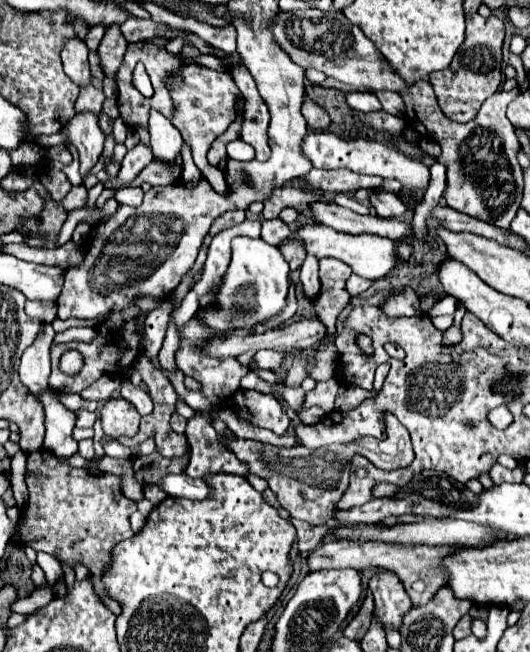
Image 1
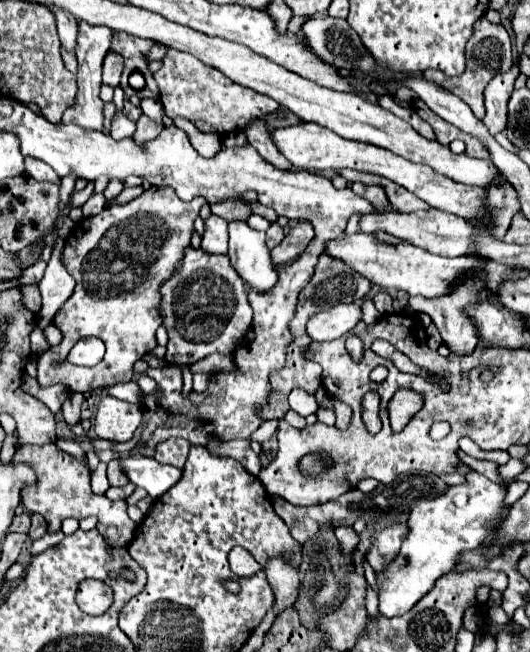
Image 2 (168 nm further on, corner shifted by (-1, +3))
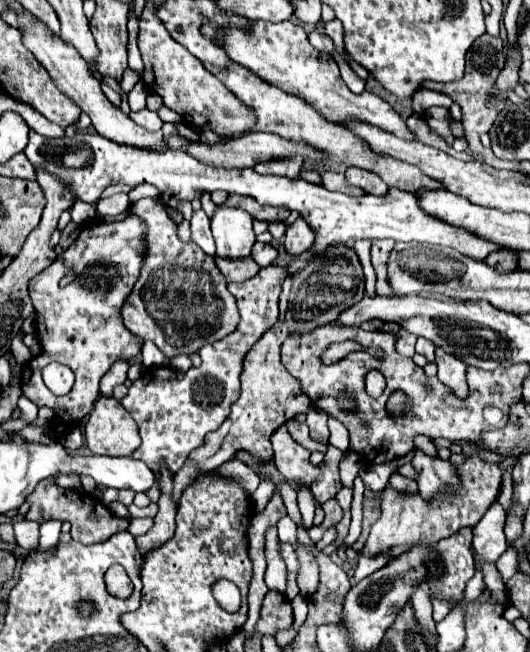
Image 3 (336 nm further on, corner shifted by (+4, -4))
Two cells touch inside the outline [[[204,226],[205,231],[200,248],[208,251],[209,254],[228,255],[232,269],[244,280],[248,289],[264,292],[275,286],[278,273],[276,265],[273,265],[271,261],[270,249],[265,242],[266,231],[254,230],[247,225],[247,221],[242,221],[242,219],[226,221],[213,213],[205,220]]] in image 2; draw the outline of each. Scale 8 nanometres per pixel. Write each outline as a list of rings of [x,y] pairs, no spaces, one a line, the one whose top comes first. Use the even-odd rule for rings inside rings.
[[[211,213],[204,223],[205,231],[203,232],[200,248],[208,251],[209,254],[228,255],[227,223],[226,219]]]
[[[242,219],[228,221],[227,229],[232,269],[244,280],[248,289],[258,292],[271,290],[278,280],[278,273],[265,242],[266,231],[254,230]]]

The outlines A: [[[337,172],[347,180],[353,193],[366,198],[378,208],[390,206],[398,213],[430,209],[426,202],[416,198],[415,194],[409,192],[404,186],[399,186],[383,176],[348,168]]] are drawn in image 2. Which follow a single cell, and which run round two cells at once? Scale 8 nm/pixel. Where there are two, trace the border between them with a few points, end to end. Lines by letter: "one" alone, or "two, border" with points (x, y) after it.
A: two, border (349, 184), (359, 181), (365, 184), (379, 185), (384, 190), (389, 205)

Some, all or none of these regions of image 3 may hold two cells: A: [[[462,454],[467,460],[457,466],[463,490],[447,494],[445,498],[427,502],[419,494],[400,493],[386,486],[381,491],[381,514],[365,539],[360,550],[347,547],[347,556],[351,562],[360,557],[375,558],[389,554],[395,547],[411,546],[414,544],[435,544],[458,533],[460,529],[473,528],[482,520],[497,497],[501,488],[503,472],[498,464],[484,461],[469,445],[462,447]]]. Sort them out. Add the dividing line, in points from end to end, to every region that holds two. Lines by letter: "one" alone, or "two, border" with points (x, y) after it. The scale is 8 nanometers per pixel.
A: one

